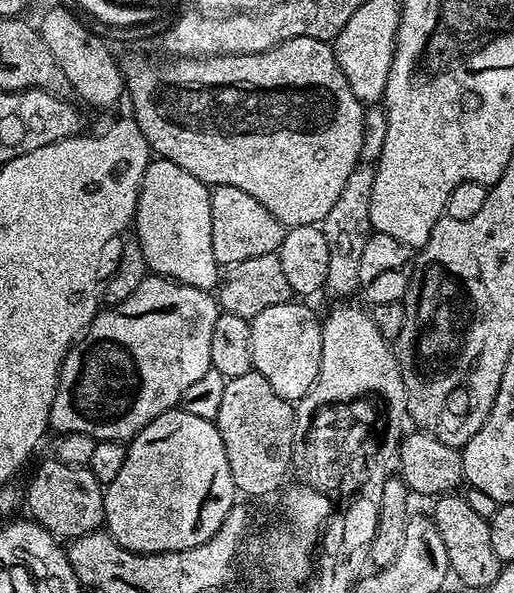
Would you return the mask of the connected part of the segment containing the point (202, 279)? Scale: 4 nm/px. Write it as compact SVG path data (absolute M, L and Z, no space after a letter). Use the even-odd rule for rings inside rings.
M156 157L154 160L148 161L147 170L143 173L143 179L139 185L139 199L135 205L135 216L133 219L133 230L136 230L137 241L141 252L147 261L147 269L152 275L160 278L172 278L174 282L181 284L189 284L193 288L201 288L202 290L214 291L221 281L221 267L219 261L213 256L213 224L211 223L211 190L204 182L197 180L197 176L193 176L189 172L185 172L185 168L177 168L177 164L173 164L169 160Z

